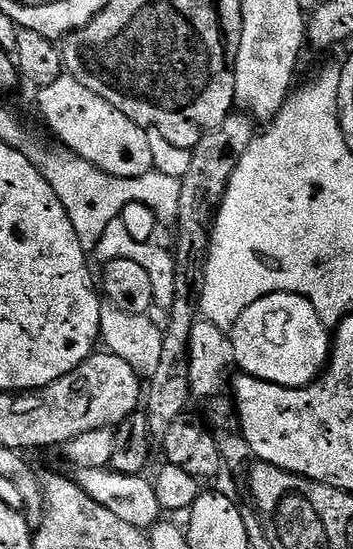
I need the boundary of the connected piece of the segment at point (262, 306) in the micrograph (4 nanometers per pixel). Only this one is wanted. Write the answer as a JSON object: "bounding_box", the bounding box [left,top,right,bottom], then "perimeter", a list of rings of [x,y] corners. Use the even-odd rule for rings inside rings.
{"bounding_box":[229,291,333,387],"perimeter":[[[278,291],[261,297],[261,301],[253,301],[253,305],[249,305],[249,309],[245,309],[245,313],[241,313],[241,317],[237,317],[235,324],[229,328],[229,336],[234,366],[239,366],[242,374],[282,387],[307,387],[319,378],[331,358],[333,335],[328,324],[321,321],[317,309],[313,309],[308,299],[288,291]]]}

